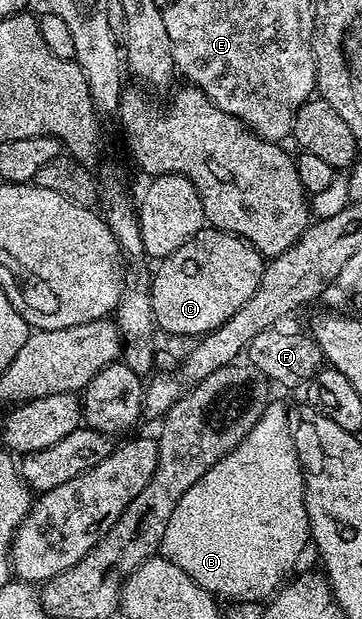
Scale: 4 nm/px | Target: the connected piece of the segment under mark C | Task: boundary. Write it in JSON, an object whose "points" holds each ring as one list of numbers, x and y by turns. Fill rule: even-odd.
{"points":[[204,227,193,239,185,242,185,246,181,246,160,263,163,265,156,270,155,277,149,283,154,321,167,332,196,336,195,338,206,336,215,328,220,328,230,316,241,310,241,306,245,306,245,302,249,302,249,298,253,298,261,282,264,263,264,256,248,240,242,240,232,232]]}

